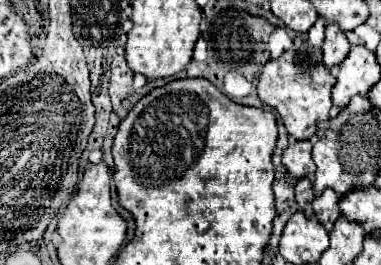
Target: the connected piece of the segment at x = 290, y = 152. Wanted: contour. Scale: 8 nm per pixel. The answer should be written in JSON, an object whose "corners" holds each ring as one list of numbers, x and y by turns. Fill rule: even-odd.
{"corners":[[309,140,305,142,293,142,283,152,283,166,293,178,311,178,315,172,315,164,311,158,313,144]]}

